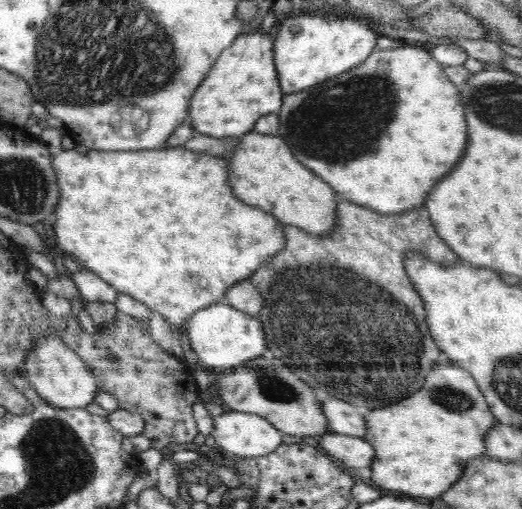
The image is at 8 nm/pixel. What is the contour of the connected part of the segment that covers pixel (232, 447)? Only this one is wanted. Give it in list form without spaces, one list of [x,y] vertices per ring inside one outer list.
[[[227,409],[213,417],[213,437],[225,451],[243,457],[267,455],[283,444],[286,433],[264,417]]]

